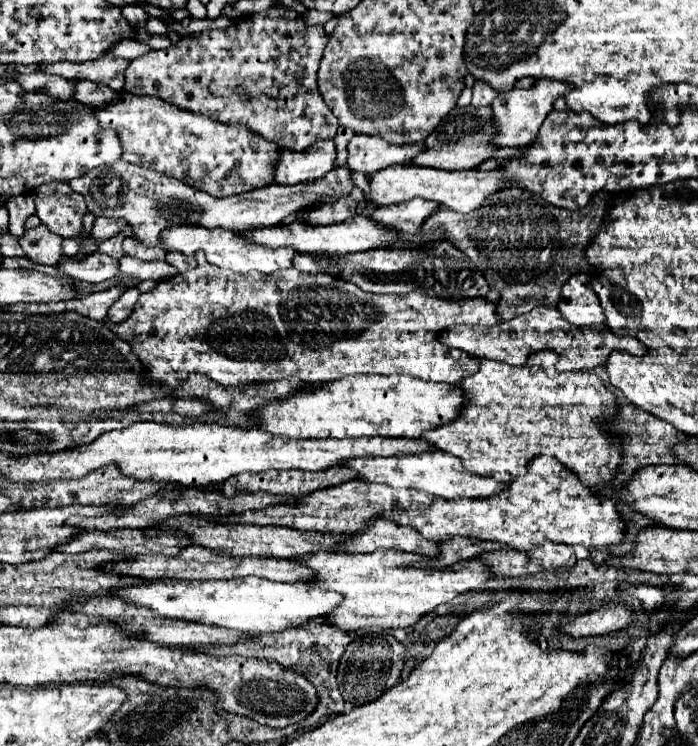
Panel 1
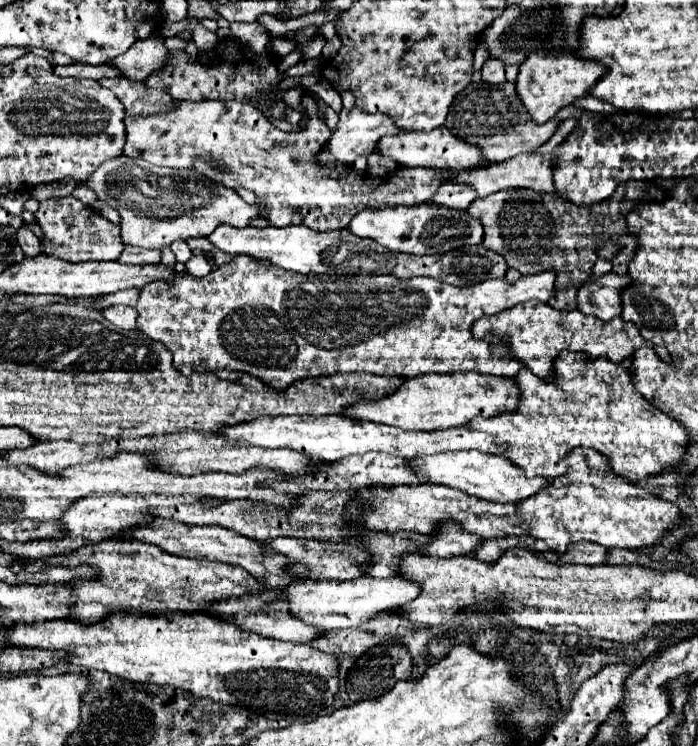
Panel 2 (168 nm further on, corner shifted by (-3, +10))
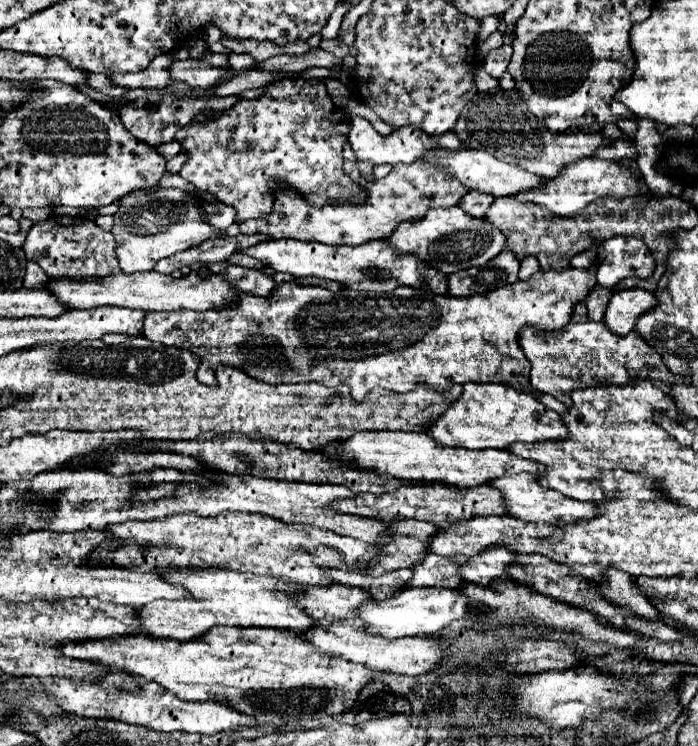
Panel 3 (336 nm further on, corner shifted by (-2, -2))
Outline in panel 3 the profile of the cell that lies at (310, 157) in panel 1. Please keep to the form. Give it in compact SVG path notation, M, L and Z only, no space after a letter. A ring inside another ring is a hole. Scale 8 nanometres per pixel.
M355 116L351 118L351 124L349 124L349 144L355 152L355 158L359 162L371 162L373 166L377 164L411 164L415 162L417 158L421 158L427 150L431 148L451 148L451 150L461 150L461 142L457 140L455 132L445 132L443 136L427 136L425 132L419 132L419 128L397 128L393 130L389 136L381 136L373 124L361 116Z

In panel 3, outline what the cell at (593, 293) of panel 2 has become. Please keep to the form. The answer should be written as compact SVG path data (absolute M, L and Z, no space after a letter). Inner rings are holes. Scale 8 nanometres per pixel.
M627 288L627 290L619 290L613 292L605 316L603 316L603 324L613 332L613 334L627 334L633 330L635 320L651 310L655 306L655 296L649 290L643 288Z

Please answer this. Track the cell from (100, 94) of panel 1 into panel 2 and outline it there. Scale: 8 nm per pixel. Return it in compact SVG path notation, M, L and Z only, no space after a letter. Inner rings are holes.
M102 78L100 84L108 90L114 90L116 98L124 102L128 116L150 116L164 112L176 104L172 96L164 90L152 90L144 82L120 78Z

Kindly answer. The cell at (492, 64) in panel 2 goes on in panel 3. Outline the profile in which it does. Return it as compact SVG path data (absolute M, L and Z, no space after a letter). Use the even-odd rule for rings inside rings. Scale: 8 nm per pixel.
M501 46L497 50L491 50L485 60L483 60L483 68L489 76L493 78L501 78L503 72L507 70L507 64L509 64L509 58L511 58L511 46Z

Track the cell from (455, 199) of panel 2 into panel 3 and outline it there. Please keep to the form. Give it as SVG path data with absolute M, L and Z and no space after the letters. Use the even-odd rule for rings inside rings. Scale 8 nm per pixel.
M467 192L467 196L463 196L463 200L459 200L459 208L471 212L471 216L479 216L483 218L487 208L491 206L495 198L491 194L483 194L483 192Z

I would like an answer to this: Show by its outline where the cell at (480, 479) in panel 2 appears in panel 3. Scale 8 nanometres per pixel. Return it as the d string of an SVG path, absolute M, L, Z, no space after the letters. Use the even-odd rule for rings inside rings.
M521 472L521 474L511 474L511 476L501 476L495 480L489 480L493 488L499 488L503 492L503 500L507 500L507 512L511 512L513 518L521 518L525 522L535 522L535 524L549 524L555 526L557 520L563 522L575 522L575 520L587 520L595 516L595 504L593 502L579 502L573 498L563 496L561 492L553 488L543 488L535 482L535 476Z

